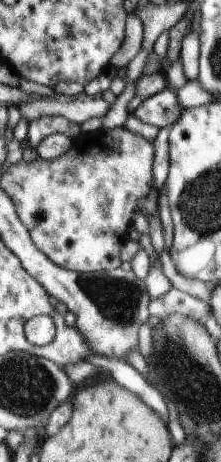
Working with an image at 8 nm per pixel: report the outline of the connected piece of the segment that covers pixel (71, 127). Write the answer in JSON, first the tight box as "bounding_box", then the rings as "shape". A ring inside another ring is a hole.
{"bounding_box":[27,117,83,149],"shape":[[[42,117],[29,123],[29,133],[27,136],[29,146],[38,149],[38,145],[42,144],[44,139],[47,139],[53,134],[63,134],[74,141],[74,139],[78,138],[83,132],[78,123],[72,123],[72,121],[68,121],[66,117]]]}

